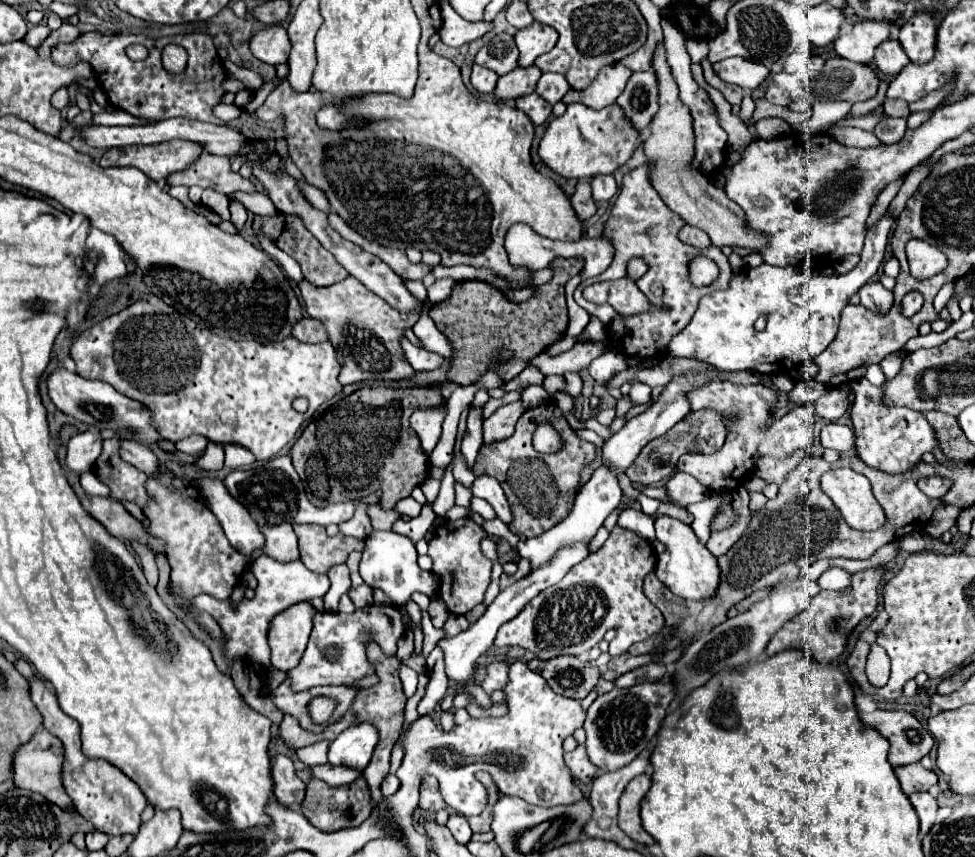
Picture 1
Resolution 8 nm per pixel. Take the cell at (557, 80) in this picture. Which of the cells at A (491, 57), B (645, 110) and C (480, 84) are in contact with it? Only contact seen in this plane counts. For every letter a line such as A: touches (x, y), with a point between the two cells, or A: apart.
A: apart
B: apart
C: apart

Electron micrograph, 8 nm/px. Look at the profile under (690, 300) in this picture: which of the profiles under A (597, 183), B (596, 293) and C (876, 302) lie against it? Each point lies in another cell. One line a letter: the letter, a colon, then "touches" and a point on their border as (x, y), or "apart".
A: touches (617, 192)
B: touches (619, 278)
C: apart

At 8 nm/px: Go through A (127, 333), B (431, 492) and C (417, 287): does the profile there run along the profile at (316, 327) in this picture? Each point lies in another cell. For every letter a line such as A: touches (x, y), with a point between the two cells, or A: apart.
A: touches (308, 342)
B: apart
C: apart

